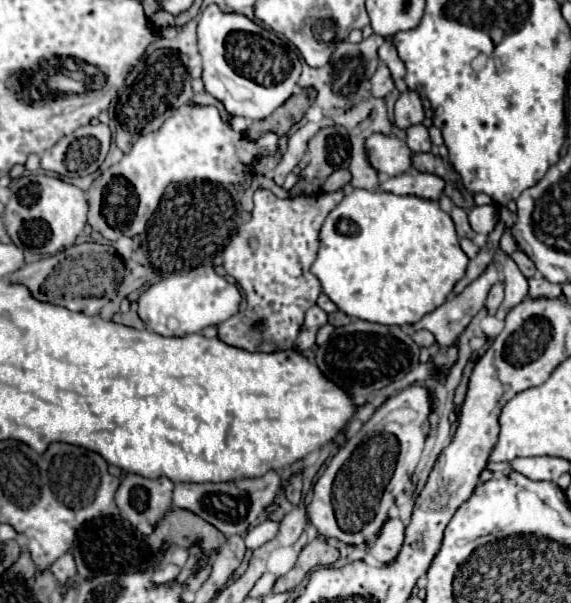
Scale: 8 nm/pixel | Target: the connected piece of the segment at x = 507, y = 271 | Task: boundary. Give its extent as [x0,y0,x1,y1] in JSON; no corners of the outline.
[495,248,529,320]

